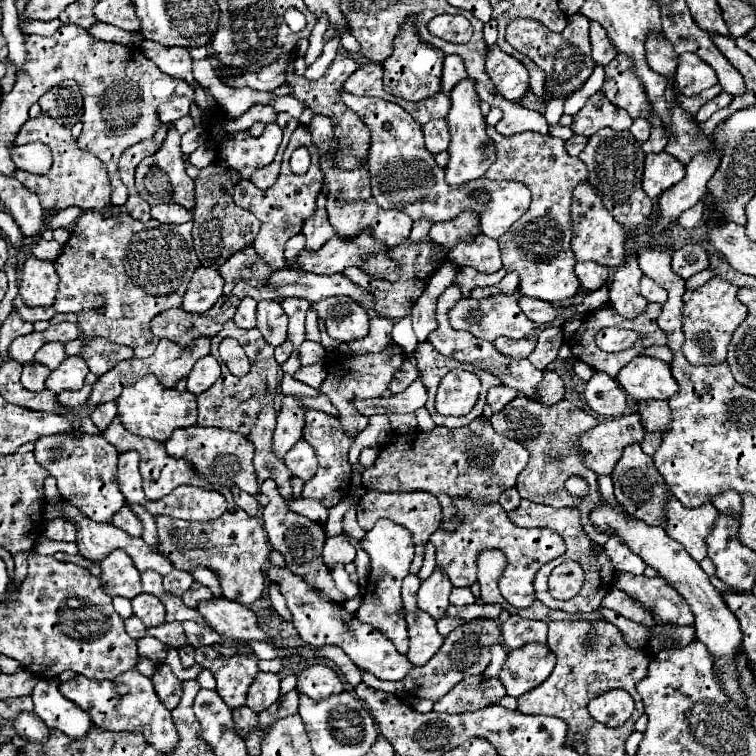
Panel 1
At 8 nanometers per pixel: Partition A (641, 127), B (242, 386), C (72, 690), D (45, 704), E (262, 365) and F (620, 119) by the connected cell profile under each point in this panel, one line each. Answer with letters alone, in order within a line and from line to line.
A
B E
C
D
F

